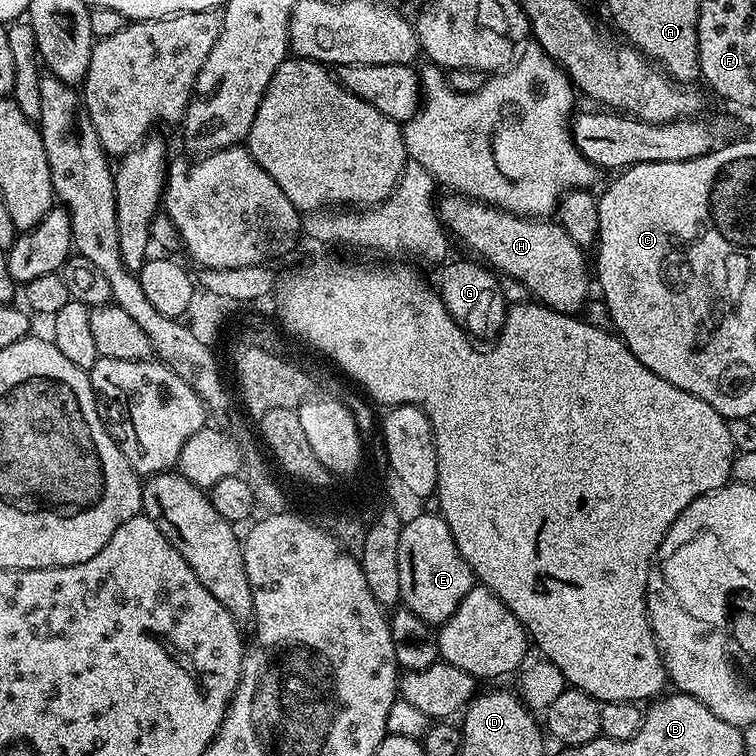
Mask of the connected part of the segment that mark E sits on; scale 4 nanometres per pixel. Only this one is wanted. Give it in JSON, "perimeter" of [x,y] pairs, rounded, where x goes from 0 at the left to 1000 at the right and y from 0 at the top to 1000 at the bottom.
{"perimeter":[[[552,680],[545,689],[536,692],[529,701],[526,717],[526,770],[529,771],[529,792],[533,803],[548,807],[553,817],[558,817],[569,827],[581,828],[606,807],[611,791],[627,776],[624,751],[611,738],[601,712],[595,706],[595,696],[586,683],[562,683]]]}

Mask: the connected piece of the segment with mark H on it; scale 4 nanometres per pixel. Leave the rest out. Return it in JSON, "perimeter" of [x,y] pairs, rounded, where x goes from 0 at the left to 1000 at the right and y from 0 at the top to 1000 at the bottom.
{"perimeter":[[[607,257],[583,258],[579,284],[599,313],[603,311],[622,332],[631,333],[624,336],[649,351],[657,361],[668,360],[668,366],[693,374],[702,390],[724,407],[762,415],[776,399],[780,349],[772,345],[774,329],[765,327],[759,315],[749,310],[745,296],[725,288],[681,286]]]}

